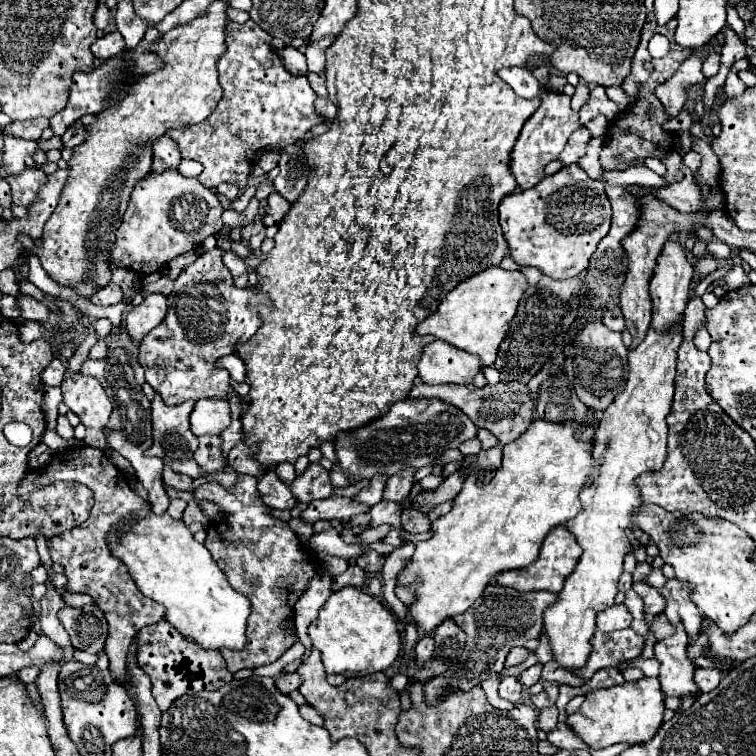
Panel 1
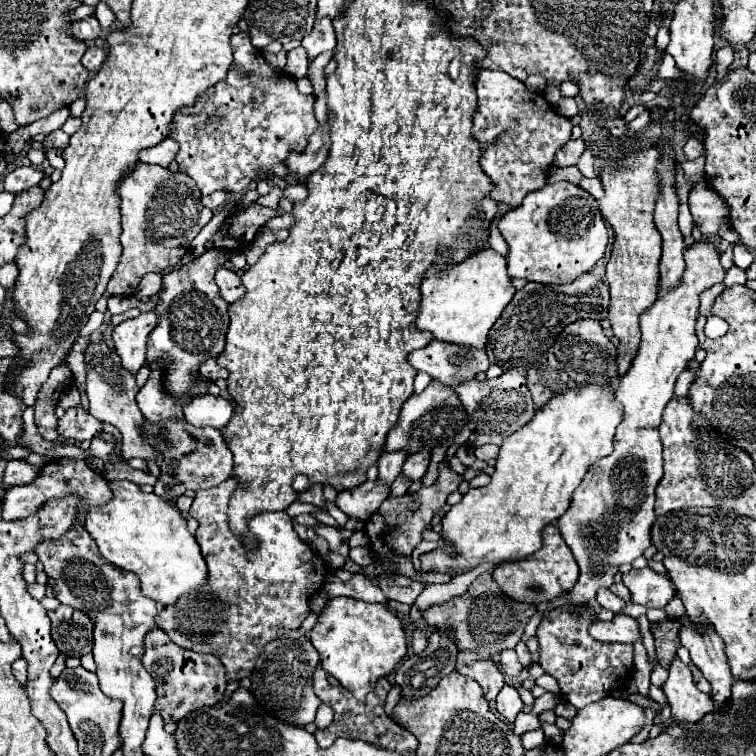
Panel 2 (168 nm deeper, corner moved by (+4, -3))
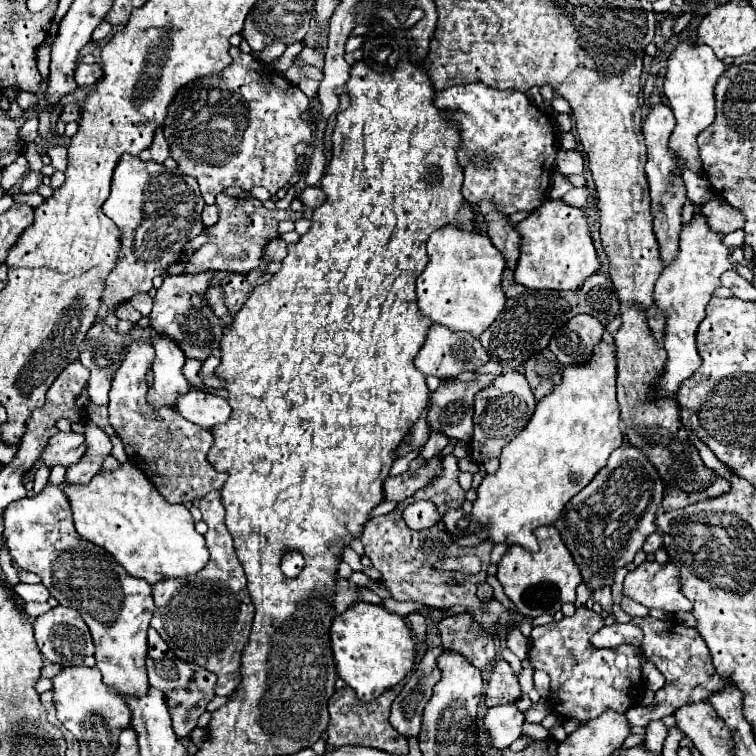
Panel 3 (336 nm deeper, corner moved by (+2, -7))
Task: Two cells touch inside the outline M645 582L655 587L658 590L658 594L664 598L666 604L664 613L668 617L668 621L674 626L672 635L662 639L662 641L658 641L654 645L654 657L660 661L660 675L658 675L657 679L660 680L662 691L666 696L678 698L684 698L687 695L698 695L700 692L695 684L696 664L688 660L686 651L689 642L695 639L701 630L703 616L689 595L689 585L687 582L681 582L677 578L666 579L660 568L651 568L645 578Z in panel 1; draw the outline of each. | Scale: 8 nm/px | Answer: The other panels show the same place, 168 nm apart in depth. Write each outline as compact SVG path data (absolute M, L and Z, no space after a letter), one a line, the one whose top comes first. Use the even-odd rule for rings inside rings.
M651 568L645 582L655 587L658 594L664 598L664 613L672 626L681 622L690 641L695 639L701 630L703 616L689 595L690 588L687 582L681 582L677 578L666 579L660 568Z
M679 622L672 635L654 645L654 657L660 661L657 679L666 696L684 698L700 694L695 684L696 664L686 657L689 642L684 625Z

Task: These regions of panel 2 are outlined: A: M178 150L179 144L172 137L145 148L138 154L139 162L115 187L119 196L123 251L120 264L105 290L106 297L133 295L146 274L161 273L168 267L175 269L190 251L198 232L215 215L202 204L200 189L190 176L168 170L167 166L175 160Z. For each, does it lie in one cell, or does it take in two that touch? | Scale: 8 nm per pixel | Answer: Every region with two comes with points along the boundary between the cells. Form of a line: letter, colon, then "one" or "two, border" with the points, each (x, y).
A: two, border (139, 161), (153, 164), (166, 167)

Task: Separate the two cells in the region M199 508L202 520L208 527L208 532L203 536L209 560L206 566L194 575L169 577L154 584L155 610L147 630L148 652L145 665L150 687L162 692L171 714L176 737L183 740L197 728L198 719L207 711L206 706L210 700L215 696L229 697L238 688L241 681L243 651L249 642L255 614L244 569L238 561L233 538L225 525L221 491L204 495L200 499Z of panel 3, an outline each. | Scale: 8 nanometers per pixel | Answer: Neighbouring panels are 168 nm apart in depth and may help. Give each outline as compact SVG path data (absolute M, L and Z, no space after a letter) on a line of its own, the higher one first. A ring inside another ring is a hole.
M213 491L204 495L200 499L199 508L202 512L202 520L206 522L208 527L208 532L203 536L209 553L209 560L206 566L194 575L178 578L169 577L154 584L155 610L149 624L160 634L176 658L186 662L195 662L205 670L210 670L213 674L218 675L215 694L229 697L236 691L241 681L242 656L244 648L249 642L255 607L248 591L244 569L238 561L233 538L225 525L225 508L224 503L222 503L221 491Z
M149 627L147 630L147 644L145 665L150 687L162 692L171 714L176 737L185 740L192 730L197 728L198 719L207 711L208 702L217 696L215 686L218 675L213 674L210 670L205 670L195 662L186 662L176 658L174 652L162 640L155 628Z

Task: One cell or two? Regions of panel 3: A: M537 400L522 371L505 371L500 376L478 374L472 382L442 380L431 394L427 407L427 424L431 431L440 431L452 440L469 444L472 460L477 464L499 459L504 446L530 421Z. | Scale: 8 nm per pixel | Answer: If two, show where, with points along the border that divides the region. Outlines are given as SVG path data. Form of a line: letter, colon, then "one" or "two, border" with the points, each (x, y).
A: two, border (495, 377), (474, 396), (473, 426), (469, 443)

